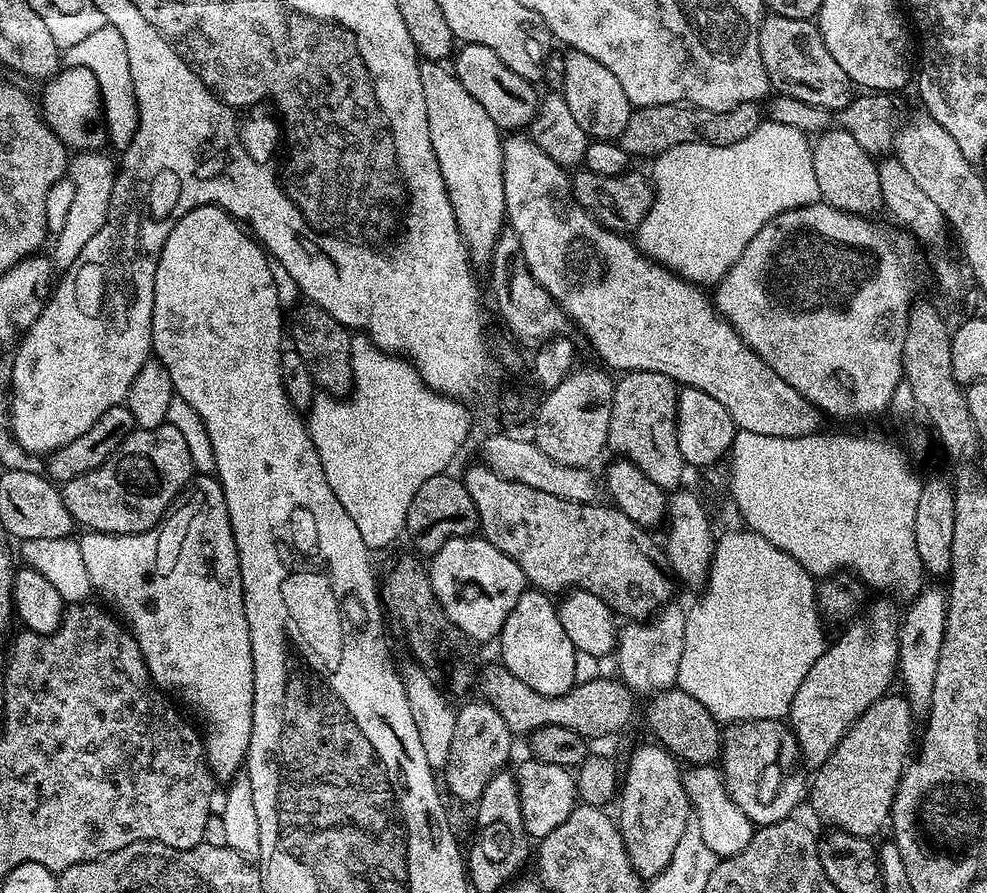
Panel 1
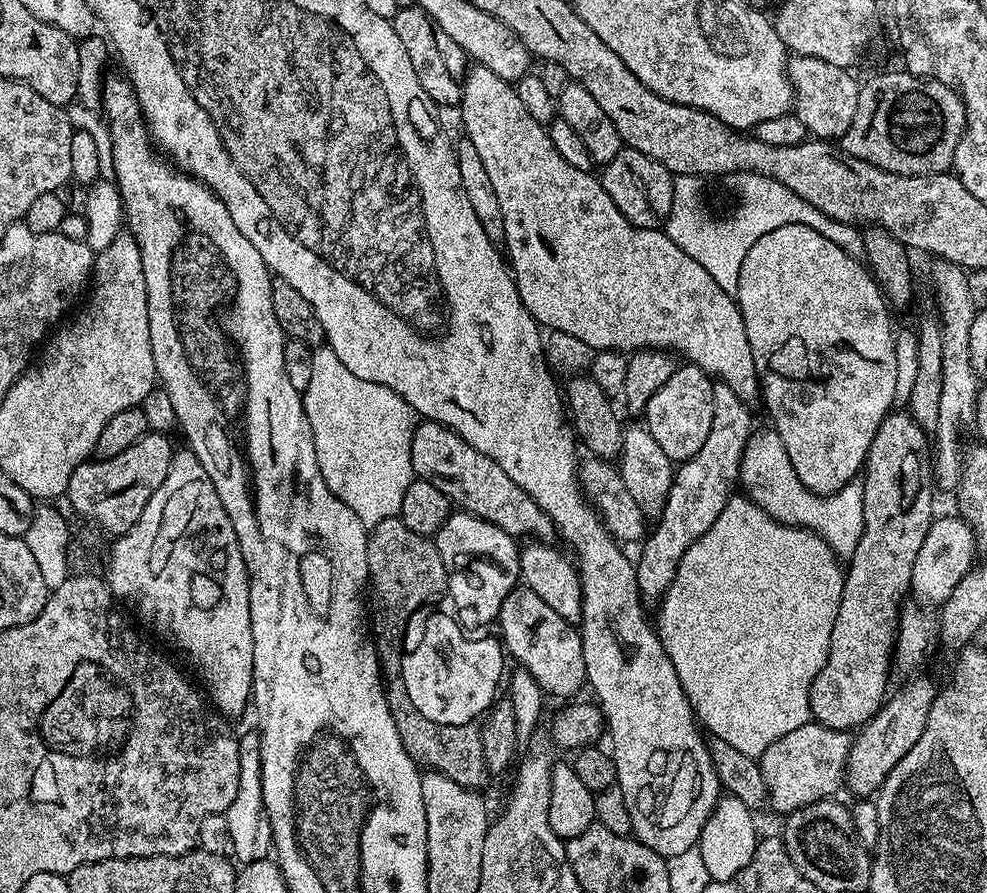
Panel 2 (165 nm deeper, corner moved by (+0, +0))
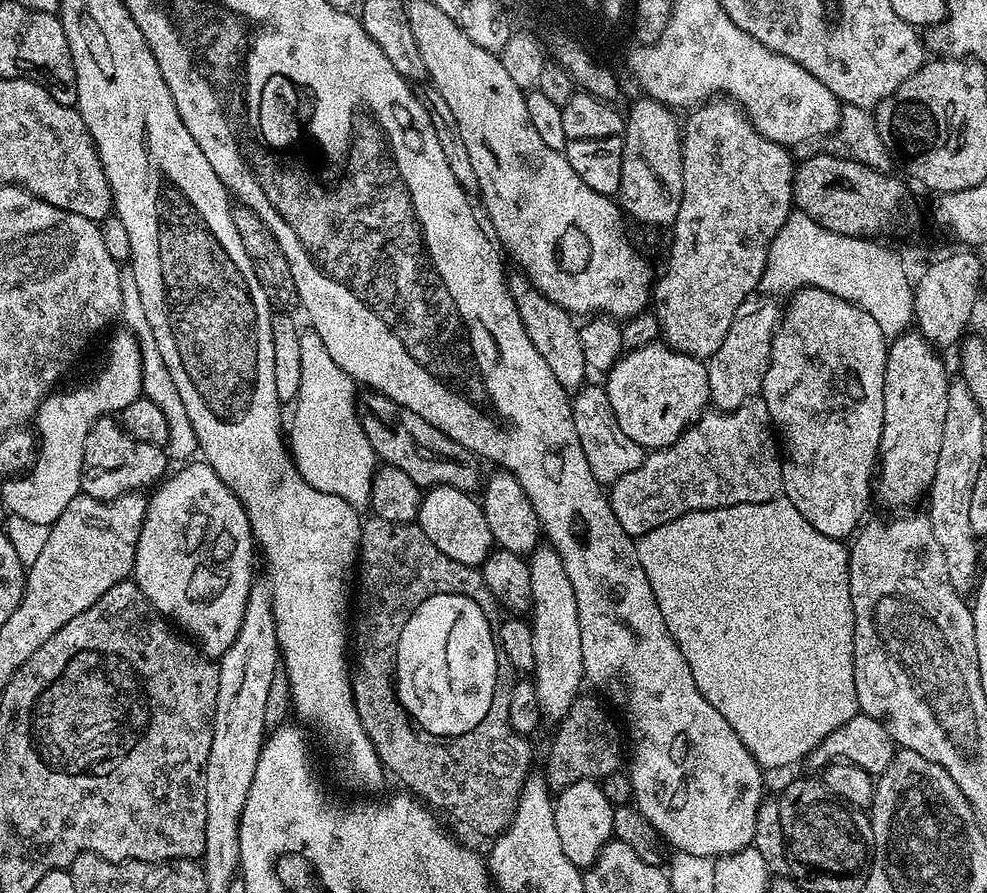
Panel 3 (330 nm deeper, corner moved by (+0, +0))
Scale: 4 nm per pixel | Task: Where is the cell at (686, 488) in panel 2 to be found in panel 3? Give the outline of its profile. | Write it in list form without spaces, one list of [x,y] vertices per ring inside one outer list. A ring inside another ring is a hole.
[[[753,294],[742,302],[742,306],[738,306],[738,314],[734,314],[734,322],[730,322],[730,330],[727,332],[722,346],[718,346],[718,350],[714,350],[714,354],[706,361],[708,381],[710,382],[708,399],[713,409],[721,412],[733,412],[738,406],[761,395],[766,370],[770,366],[772,339],[776,337],[776,329],[780,327],[782,319],[782,304],[780,303],[781,301],[775,296]]]

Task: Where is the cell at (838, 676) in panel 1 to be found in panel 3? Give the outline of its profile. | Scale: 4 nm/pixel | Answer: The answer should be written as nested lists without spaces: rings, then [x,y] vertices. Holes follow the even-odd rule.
[[[919,331],[903,332],[888,346],[884,371],[884,417],[882,418],[882,442],[874,473],[875,503],[885,504],[892,510],[900,510],[903,504],[912,504],[923,497],[934,482],[938,466],[938,454],[942,450],[942,426],[946,426],[948,409],[948,385],[950,375],[944,369],[941,353]]]

